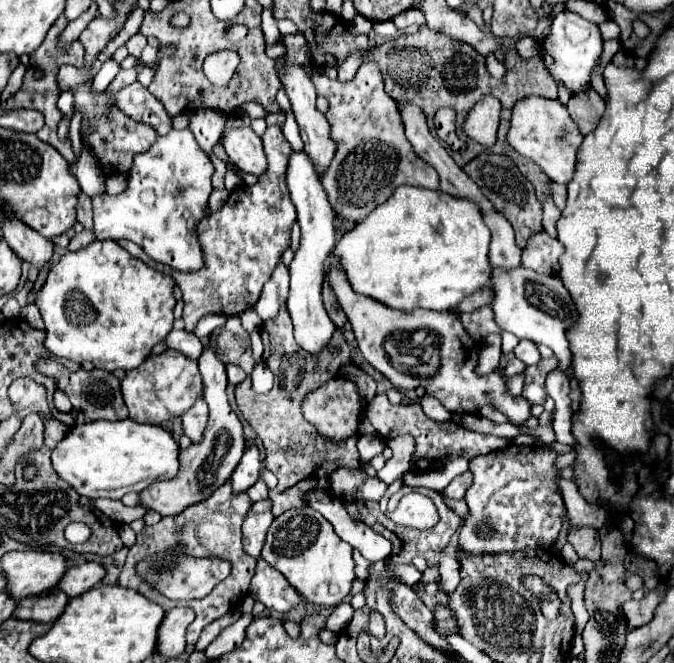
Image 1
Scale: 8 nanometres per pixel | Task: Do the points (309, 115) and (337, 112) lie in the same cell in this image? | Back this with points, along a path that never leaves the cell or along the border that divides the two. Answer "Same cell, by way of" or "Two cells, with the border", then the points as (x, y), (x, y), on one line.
Two cells, with the border (321, 176), (328, 170), (330, 163), (332, 162), (335, 156), (335, 143), (334, 140), (330, 137), (330, 124), (328, 123), (325, 114)

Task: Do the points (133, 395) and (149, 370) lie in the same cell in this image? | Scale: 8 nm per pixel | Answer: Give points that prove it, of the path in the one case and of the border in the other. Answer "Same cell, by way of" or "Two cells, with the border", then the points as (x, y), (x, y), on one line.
Same cell, by way of (132, 392)

